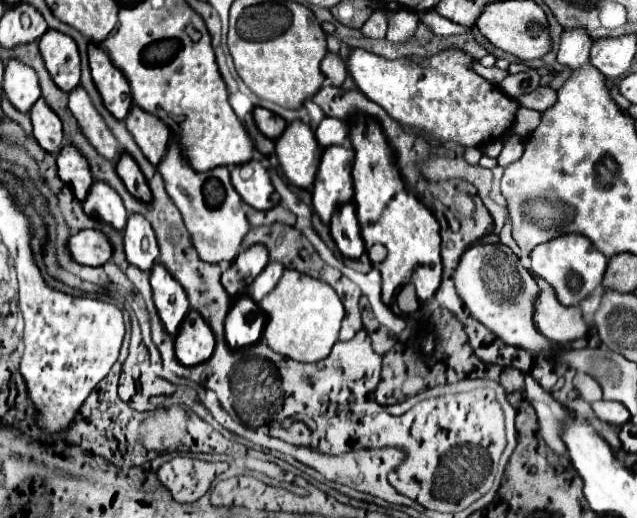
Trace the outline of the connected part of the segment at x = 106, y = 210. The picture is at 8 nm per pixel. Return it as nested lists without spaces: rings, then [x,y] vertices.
[[[96,181],[86,197],[86,201],[82,203],[84,213],[88,217],[94,217],[98,221],[104,221],[108,225],[112,225],[116,231],[124,231],[128,215],[126,209],[122,205],[120,195],[116,195],[116,191],[112,191],[112,187],[108,187],[106,183]]]

